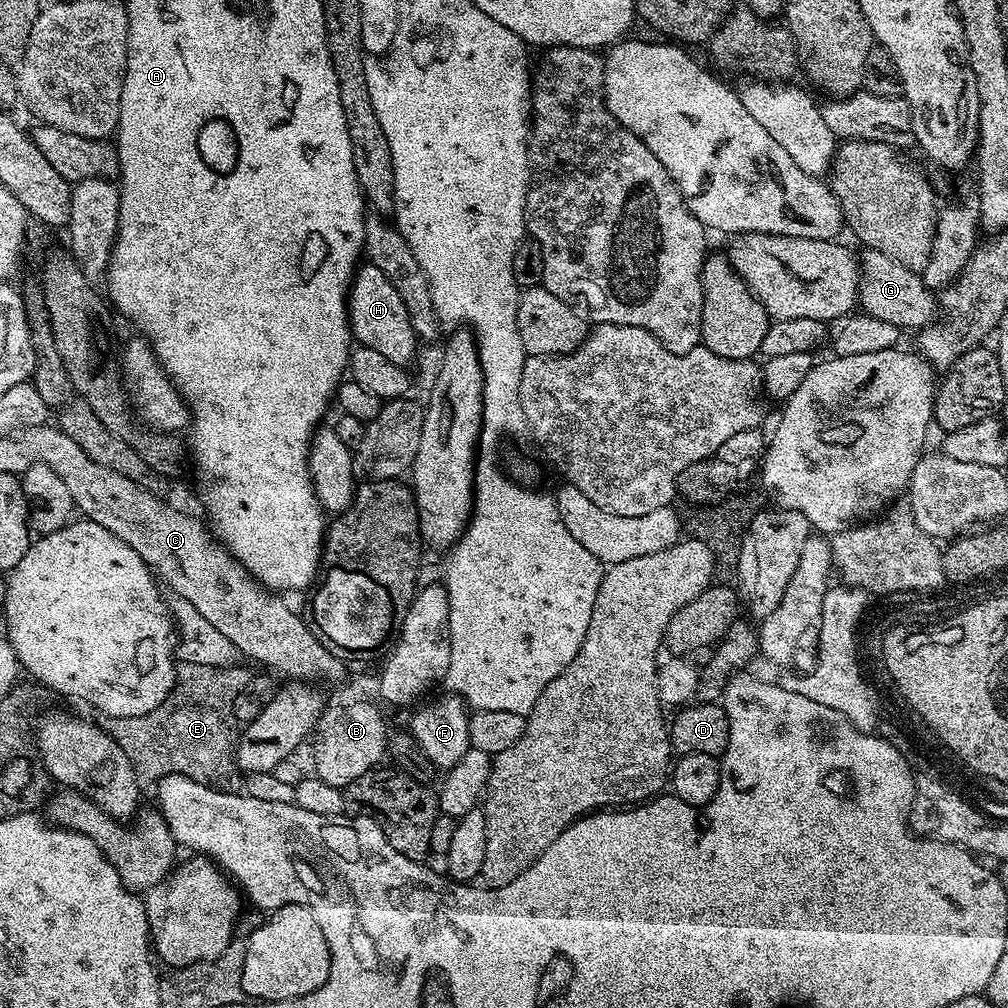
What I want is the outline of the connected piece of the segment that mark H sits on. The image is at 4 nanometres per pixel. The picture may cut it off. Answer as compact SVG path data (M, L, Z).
M364 262L357 267L346 297L348 301L348 326L357 345L378 350L390 362L401 366L416 356L418 341L414 334L414 326L410 326L410 314L406 314L406 302L398 295L398 290L378 270L378 266Z

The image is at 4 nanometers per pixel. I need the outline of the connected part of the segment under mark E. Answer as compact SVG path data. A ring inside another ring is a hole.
M172 654L172 684L160 699L160 704L132 716L116 716L108 708L94 706L92 700L82 705L89 719L100 719L103 727L117 742L134 766L134 782L142 792L155 789L156 782L169 774L188 776L200 783L209 783L220 791L229 791L230 772L235 771L236 747L239 736L234 732L228 716L228 706L220 702L224 688L228 694L238 692L242 686L253 685L254 678L246 668L222 667L213 670L210 666L182 662ZM97 716L97 717L96 717Z

